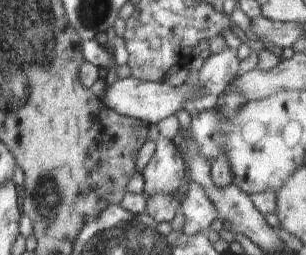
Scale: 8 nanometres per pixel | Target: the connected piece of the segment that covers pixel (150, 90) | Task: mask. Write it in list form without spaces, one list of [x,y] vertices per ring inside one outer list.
[[[208,40],[199,42],[192,50],[193,60],[188,65],[189,72],[191,72],[189,78],[186,78],[185,84],[183,83],[176,87],[166,82],[140,81],[132,76],[124,79],[111,77],[105,89],[105,94],[101,99],[102,103],[107,104],[107,107],[117,112],[117,114],[142,120],[149,125],[157,124],[163,118],[167,118],[172,114],[175,115],[175,112],[182,108],[184,100],[188,99],[198,89],[199,69],[210,54],[210,42]]]

